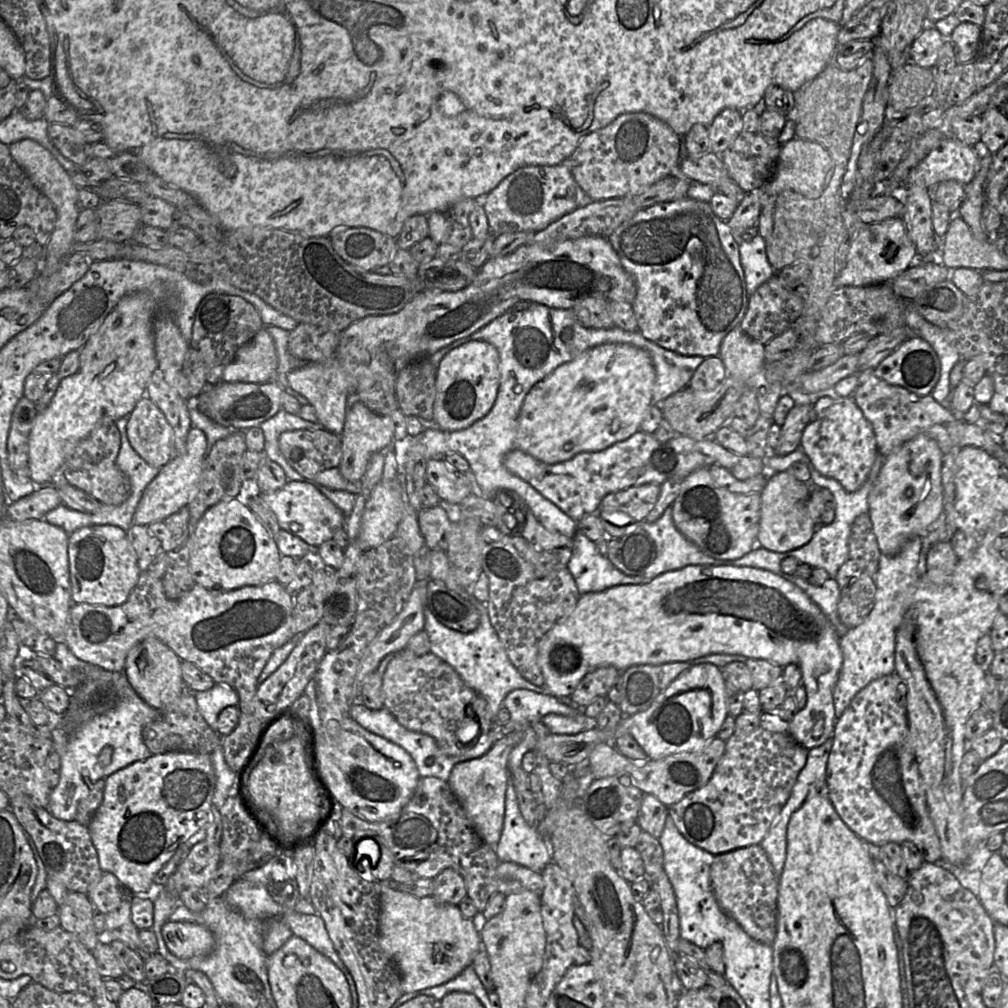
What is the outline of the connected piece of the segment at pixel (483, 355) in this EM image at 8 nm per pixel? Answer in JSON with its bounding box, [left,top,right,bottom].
[433,341,500,431]

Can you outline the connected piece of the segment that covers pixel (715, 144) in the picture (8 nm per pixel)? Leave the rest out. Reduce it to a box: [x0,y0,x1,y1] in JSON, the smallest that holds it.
[708,108,742,154]

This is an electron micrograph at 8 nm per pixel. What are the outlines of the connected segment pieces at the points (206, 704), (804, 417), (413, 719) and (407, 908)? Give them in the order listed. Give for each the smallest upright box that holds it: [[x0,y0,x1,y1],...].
[[194,684,239,731],[771,404,813,456],[382,652,492,755],[378,881,482,993]]

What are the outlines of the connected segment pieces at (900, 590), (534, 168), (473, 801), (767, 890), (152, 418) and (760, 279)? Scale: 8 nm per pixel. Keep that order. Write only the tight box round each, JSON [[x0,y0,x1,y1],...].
[[833,537,922,719],[482,162,590,236],[448,731,523,848],[710,844,780,945],[127,396,174,468],[739,234,776,295]]

